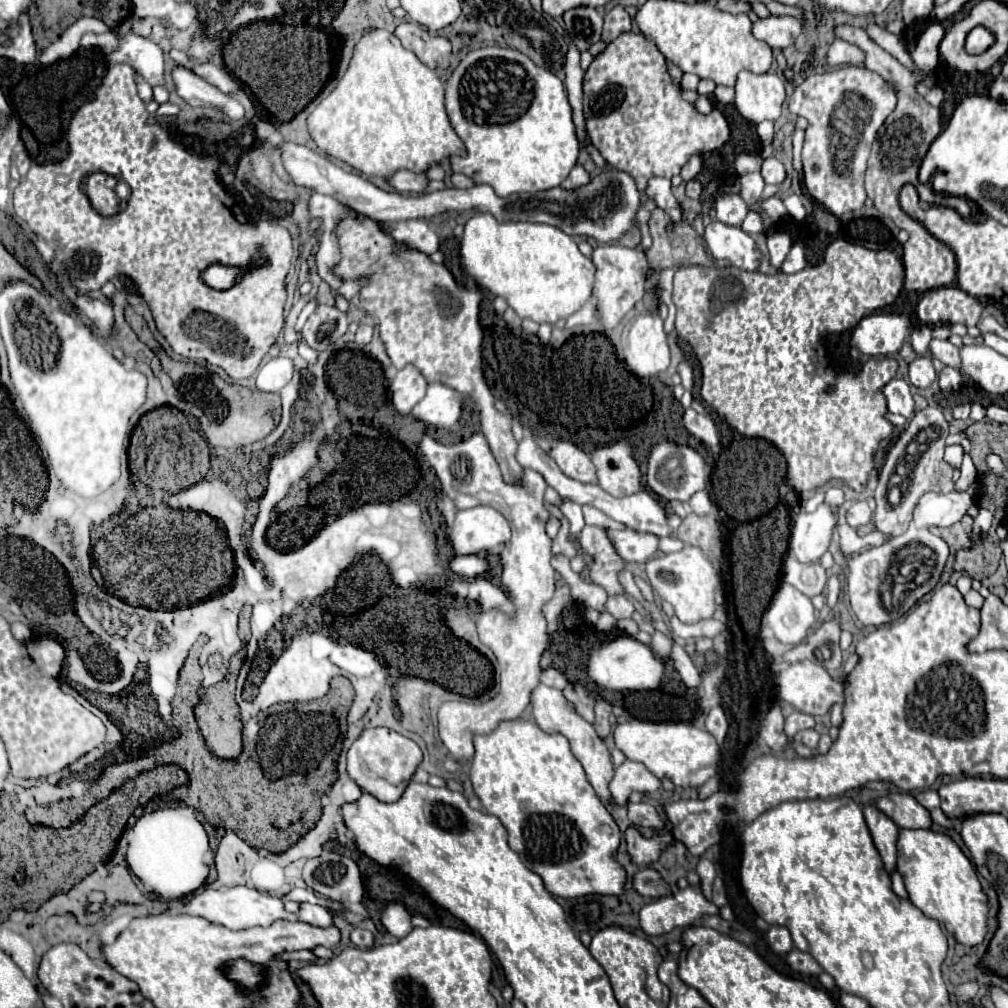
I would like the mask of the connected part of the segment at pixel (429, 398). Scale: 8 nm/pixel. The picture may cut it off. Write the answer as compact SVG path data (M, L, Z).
M430 382L428 392L424 400L420 400L412 416L416 420L422 420L428 426L438 426L438 428L452 428L462 412L462 396L454 388L440 384L440 382Z

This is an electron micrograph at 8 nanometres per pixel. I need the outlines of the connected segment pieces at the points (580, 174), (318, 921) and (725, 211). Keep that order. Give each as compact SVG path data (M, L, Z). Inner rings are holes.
M576 164L576 166L572 168L568 180L570 180L572 184L566 184L566 188L574 188L574 186L582 186L582 184L586 184L586 182L590 180L590 176L588 176L588 172L584 170L582 164Z
M302 902L302 904L300 904L298 920L308 922L308 924L312 924L312 926L322 926L322 928L326 928L326 926L332 924L332 916L330 916L330 912L328 912L324 906L308 904L308 902Z
M720 194L716 198L716 218L730 226L740 226L746 218L746 202L738 194Z

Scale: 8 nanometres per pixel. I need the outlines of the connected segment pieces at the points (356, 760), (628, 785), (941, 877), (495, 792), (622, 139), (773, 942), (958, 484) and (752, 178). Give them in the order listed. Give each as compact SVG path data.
M366 728L350 746L346 760L350 778L356 780L362 790L374 794L380 802L396 802L402 796L406 782L422 762L422 750L414 740L390 728Z
M626 760L622 766L616 768L614 778L610 780L608 788L610 788L610 804L620 808L626 806L626 800L630 796L630 792L638 790L642 794L646 792L656 792L662 786L662 782L640 762L630 762Z
M900 828L898 834L898 872L904 878L904 886L908 890L910 902L920 908L926 916L936 918L940 924L946 926L946 930L964 946L974 946L984 940L986 934L986 914L988 914L988 898L982 892L982 886L978 882L976 870L972 862L966 858L966 854L960 850L960 846L944 832L936 832L932 828L918 828L908 830Z
M504 720L486 736L474 734L474 748L476 754L470 770L474 794L488 814L500 818L508 832L508 846L544 880L544 888L552 896L578 898L586 894L622 894L626 872L614 860L614 852L620 846L620 830L586 780L582 764L574 758L562 734L548 734L530 720Z
M636 32L620 34L600 54L594 56L590 68L584 74L584 118L590 140L604 160L614 168L632 174L640 190L646 188L646 182L652 176L672 178L674 174L680 174L680 168L694 152L716 150L730 136L728 122L718 110L714 110L710 116L704 116L682 98L680 86L668 72L666 58L650 38Z
M772 926L766 934L766 942L776 954L788 954L794 948L790 932L784 926Z
M964 454L963 462L960 467L960 477L955 482L955 490L963 491L977 478L977 470L971 457Z
M752 172L752 174L744 174L740 176L740 182L742 182L742 192L740 196L750 204L752 200L758 200L762 196L762 190L764 190L764 178L760 172Z

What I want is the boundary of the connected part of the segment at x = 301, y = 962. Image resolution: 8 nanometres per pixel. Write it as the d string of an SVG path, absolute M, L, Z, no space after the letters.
M296 950L296 952L282 952L282 954L276 954L278 960L284 960L288 962L289 969L299 968L310 964L310 962L316 962L318 958L310 952L310 950Z

